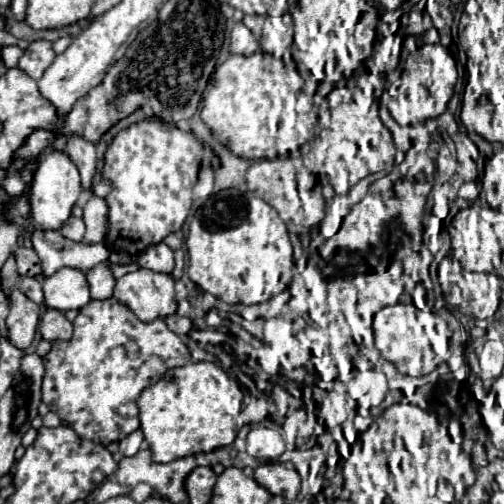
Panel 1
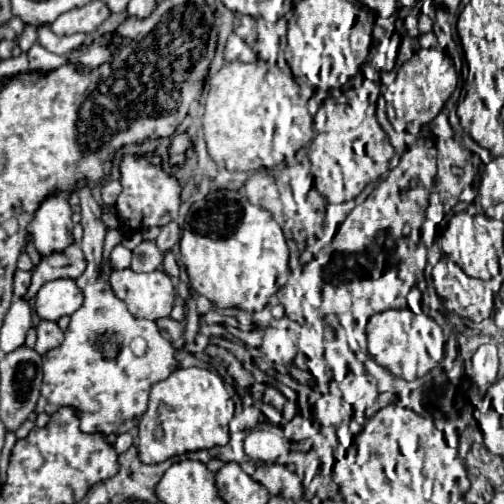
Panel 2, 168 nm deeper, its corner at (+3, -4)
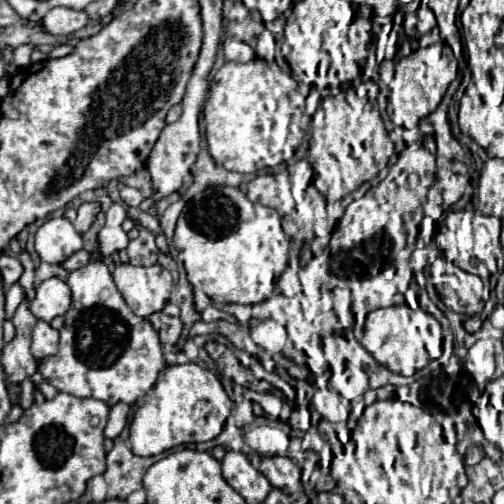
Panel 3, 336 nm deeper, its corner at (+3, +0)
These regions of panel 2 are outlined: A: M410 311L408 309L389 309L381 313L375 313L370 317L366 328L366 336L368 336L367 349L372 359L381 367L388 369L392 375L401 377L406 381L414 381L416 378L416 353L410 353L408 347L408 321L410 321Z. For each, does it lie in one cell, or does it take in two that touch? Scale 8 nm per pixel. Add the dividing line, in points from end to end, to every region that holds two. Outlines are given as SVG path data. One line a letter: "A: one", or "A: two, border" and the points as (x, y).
A: one

